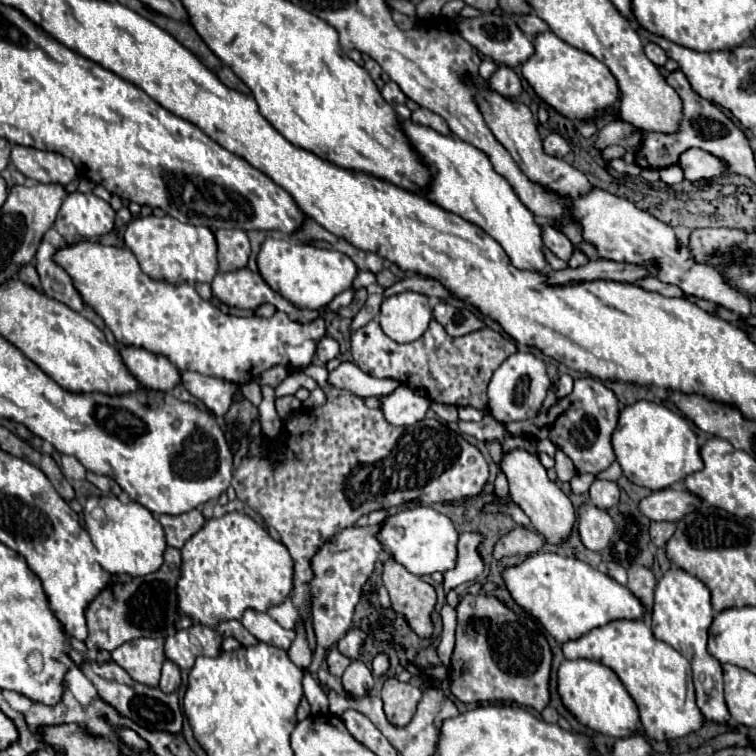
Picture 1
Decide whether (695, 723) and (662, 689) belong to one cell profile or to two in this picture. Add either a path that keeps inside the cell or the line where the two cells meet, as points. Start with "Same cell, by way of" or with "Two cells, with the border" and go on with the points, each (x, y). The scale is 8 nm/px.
Same cell, by way of (671, 711)

